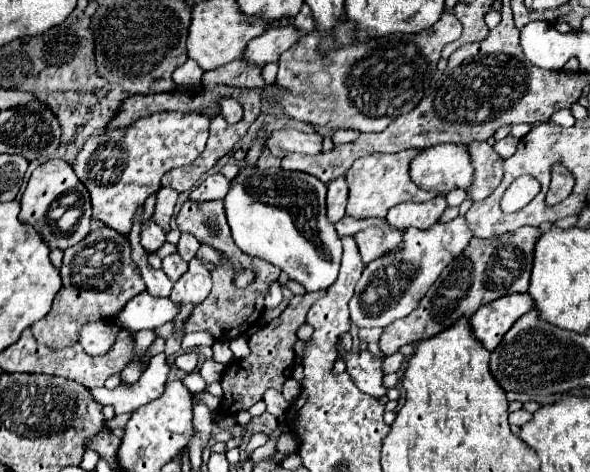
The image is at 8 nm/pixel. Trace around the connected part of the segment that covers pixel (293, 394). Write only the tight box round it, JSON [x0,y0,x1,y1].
[283,377,301,401]

